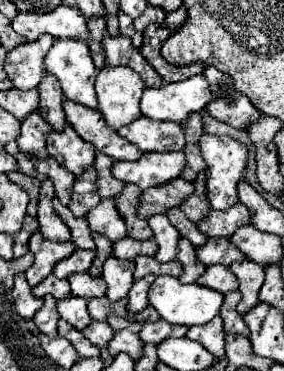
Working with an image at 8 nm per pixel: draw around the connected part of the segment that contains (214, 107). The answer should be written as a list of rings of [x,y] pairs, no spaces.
[[[206,66],[204,76],[212,90],[212,102],[208,102],[206,110],[216,120],[230,124],[232,128],[244,130],[250,122],[260,118],[260,112],[250,104],[250,100],[234,88],[230,76],[222,74],[214,66]]]

